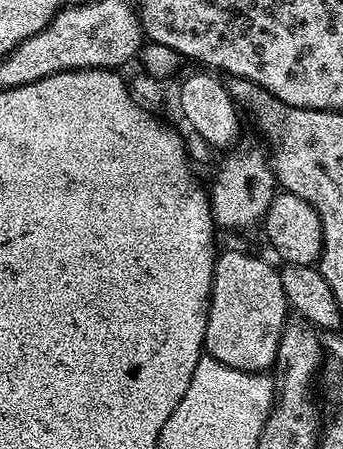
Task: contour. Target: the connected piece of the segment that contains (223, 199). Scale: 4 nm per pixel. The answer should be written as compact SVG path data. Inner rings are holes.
M262 147L231 150L219 164L215 172L215 181L209 184L211 213L216 229L251 228L266 216L273 198L277 195L275 171L271 168L268 153Z

